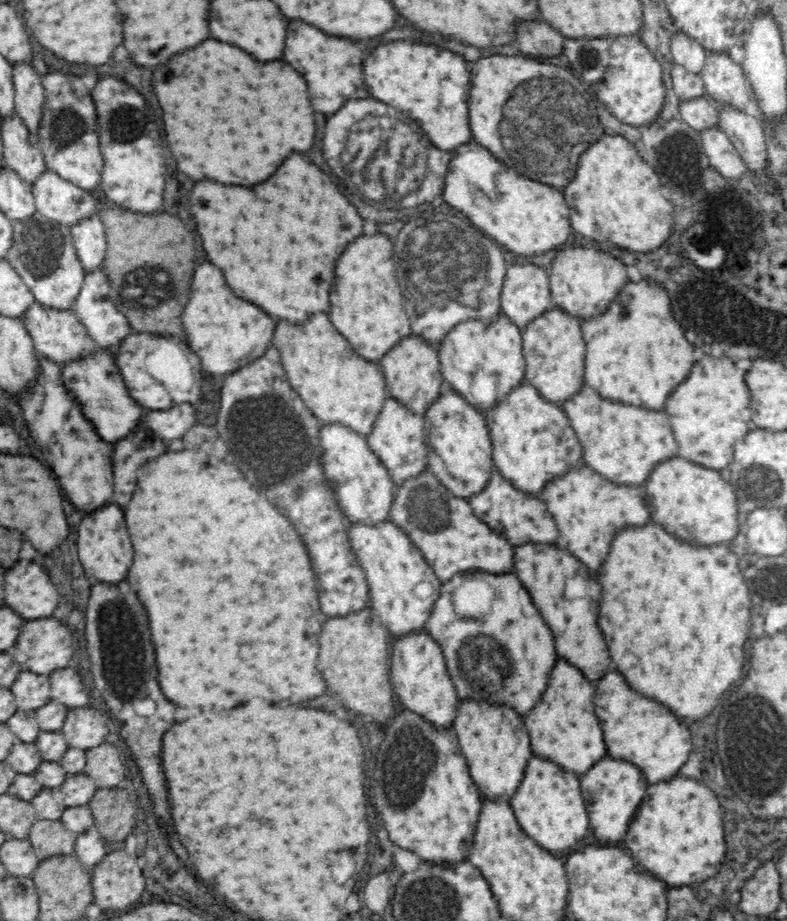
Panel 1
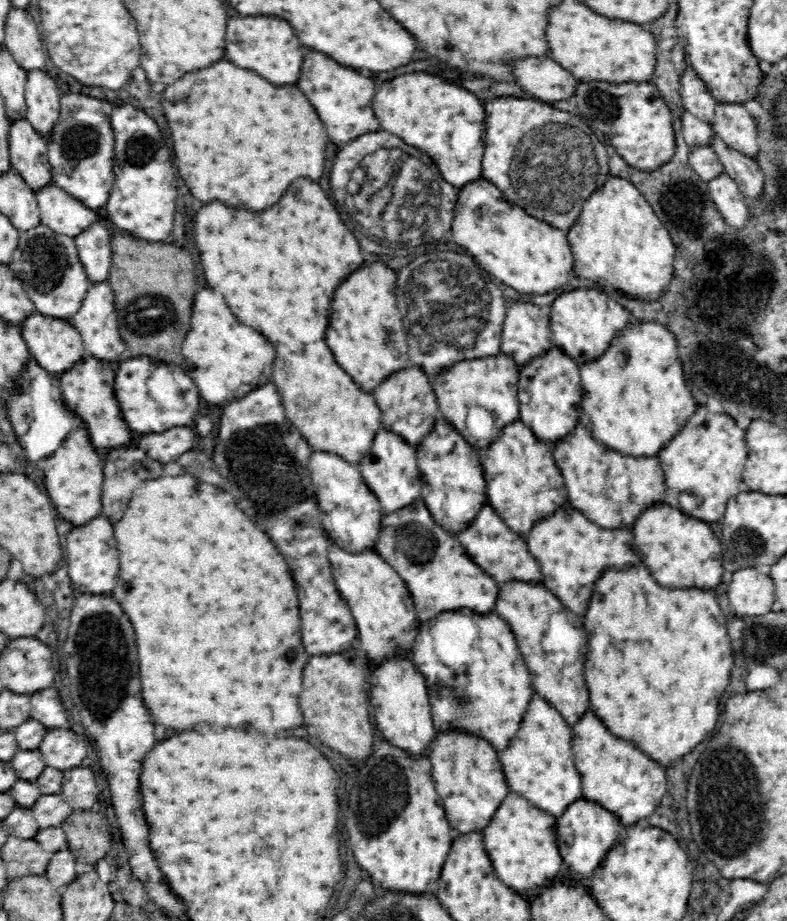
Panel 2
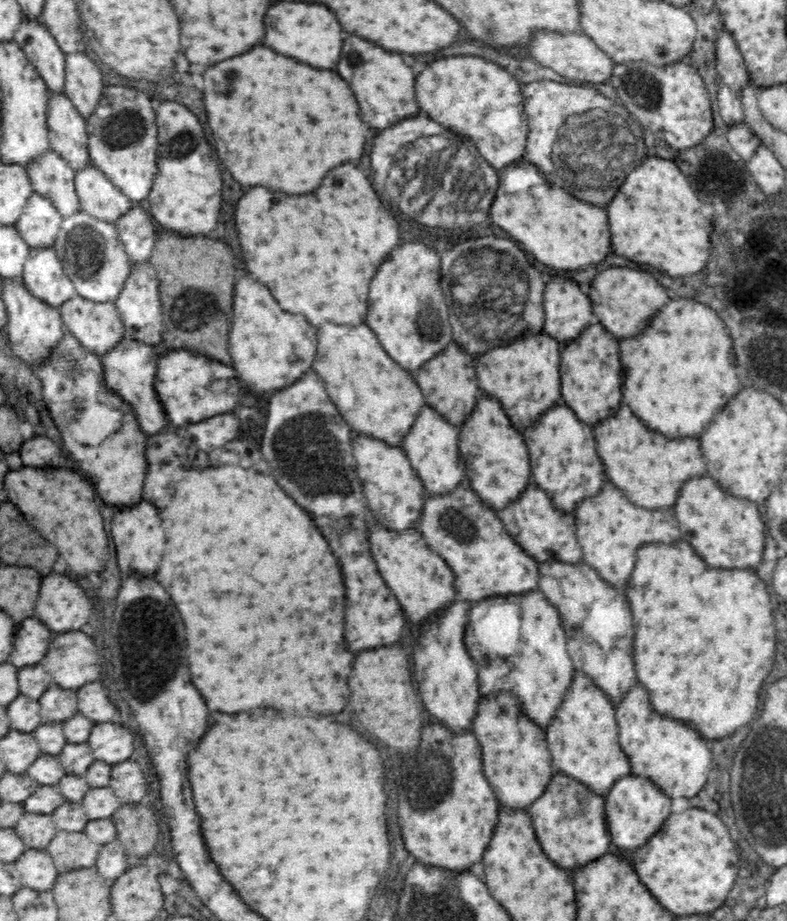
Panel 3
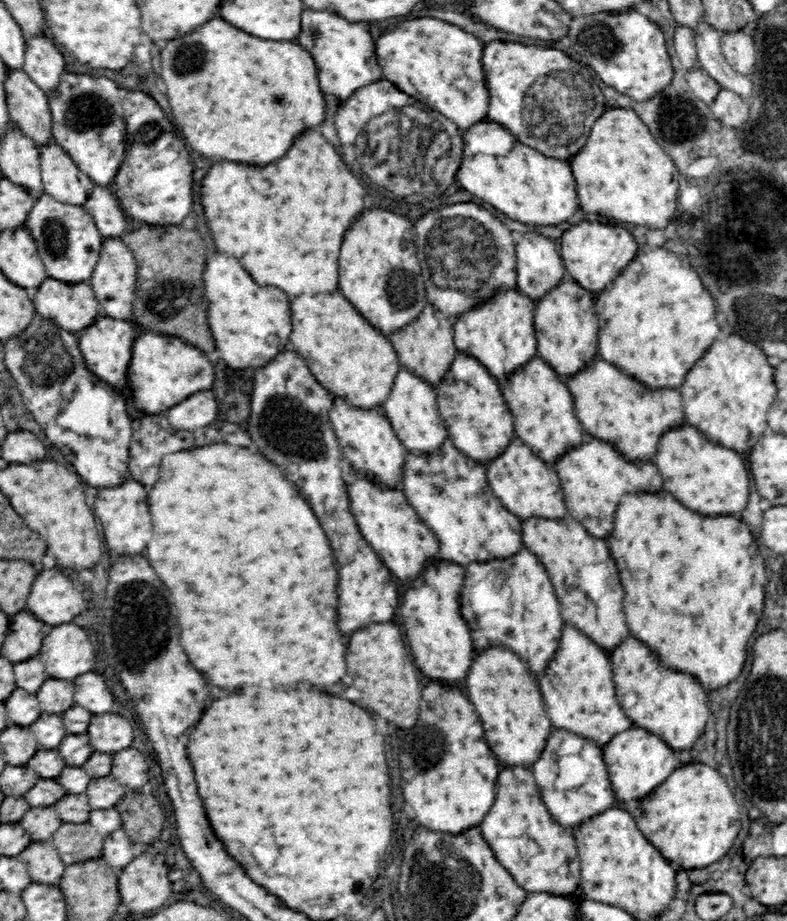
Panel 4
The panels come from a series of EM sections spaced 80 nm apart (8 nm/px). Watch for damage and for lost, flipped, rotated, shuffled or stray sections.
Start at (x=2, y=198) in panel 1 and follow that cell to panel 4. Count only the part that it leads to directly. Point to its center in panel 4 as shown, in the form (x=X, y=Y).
(x=19, y=159)

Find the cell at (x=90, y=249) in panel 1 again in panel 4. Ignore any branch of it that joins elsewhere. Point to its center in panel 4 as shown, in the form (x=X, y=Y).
(x=103, y=206)

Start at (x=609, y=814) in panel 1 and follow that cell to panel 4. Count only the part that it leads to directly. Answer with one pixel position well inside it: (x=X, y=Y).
(x=637, y=761)

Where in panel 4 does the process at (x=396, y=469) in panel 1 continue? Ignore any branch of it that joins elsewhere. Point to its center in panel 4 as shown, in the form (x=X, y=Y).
(x=412, y=408)

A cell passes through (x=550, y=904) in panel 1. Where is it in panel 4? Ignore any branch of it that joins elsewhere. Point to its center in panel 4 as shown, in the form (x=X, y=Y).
(x=540, y=855)

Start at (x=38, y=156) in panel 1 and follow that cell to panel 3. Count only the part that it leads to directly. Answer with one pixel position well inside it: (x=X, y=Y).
(x=67, y=129)

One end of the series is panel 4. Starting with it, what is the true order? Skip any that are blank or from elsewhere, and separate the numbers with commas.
4, 3, 2, 1

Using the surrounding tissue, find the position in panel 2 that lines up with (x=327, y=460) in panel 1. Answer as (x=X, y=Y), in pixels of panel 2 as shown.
(x=318, y=495)

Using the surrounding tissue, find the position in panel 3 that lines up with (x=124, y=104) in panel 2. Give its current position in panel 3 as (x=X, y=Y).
(x=165, y=96)

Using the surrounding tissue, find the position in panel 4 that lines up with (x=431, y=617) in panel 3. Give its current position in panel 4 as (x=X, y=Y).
(x=421, y=589)

